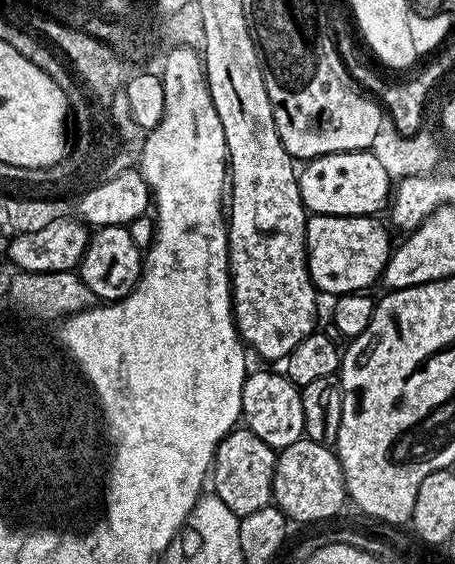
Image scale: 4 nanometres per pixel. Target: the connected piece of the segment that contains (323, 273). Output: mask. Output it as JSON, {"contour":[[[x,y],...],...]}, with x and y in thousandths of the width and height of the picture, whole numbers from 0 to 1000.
{"contour":[[[681,381],[670,394],[670,452],[679,456],[679,484],[688,509],[723,528],[760,525],[765,518],[802,518],[835,498],[846,480],[859,433],[857,406],[820,383]]]}

